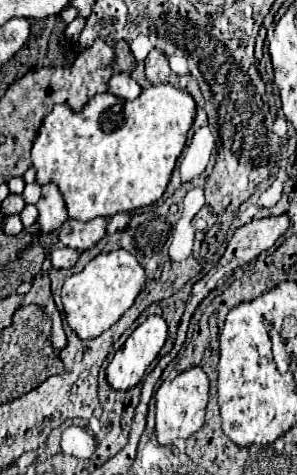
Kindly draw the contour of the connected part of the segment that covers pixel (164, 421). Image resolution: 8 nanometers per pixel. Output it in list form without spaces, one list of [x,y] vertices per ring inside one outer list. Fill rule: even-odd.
[[[200,366],[190,368],[172,380],[164,380],[156,392],[156,436],[162,446],[170,446],[176,438],[186,440],[204,422],[204,410],[208,402],[208,378]]]

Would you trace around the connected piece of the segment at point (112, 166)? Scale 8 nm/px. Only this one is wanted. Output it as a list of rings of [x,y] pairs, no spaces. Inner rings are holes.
[[[154,84],[136,100],[98,94],[80,112],[58,104],[44,118],[32,146],[36,182],[58,184],[68,216],[82,222],[152,206],[166,190],[194,118],[194,98],[172,84]]]

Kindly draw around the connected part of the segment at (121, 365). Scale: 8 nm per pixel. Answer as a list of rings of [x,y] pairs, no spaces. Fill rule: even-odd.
[[[148,316],[144,324],[140,324],[124,346],[114,354],[112,362],[106,368],[108,384],[114,390],[128,390],[136,386],[146,368],[154,362],[160,348],[168,338],[168,324],[160,316]]]

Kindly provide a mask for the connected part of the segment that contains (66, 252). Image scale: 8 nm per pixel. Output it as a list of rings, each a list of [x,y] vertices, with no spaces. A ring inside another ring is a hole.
[[[56,246],[50,254],[54,268],[72,268],[78,262],[78,258],[80,258],[80,252],[66,246]]]

